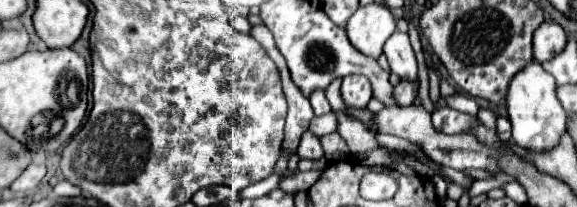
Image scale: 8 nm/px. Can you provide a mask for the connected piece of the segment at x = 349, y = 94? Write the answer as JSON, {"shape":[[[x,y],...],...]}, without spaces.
{"shape":[[[348,75],[342,79],[342,101],[350,109],[366,109],[370,97],[372,97],[372,87],[370,81],[362,75]]]}

